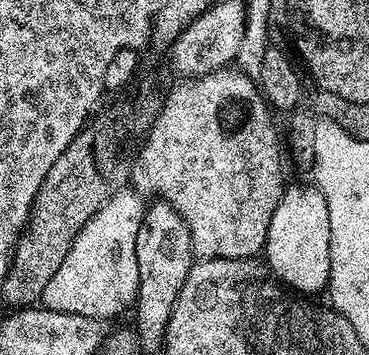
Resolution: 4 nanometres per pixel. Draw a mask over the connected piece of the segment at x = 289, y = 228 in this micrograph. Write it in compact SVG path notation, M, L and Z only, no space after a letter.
M312 183L286 187L279 206L275 206L275 214L271 214L263 260L270 273L294 293L324 293L328 289L331 274L331 222L327 214L327 198L323 198L323 194Z

